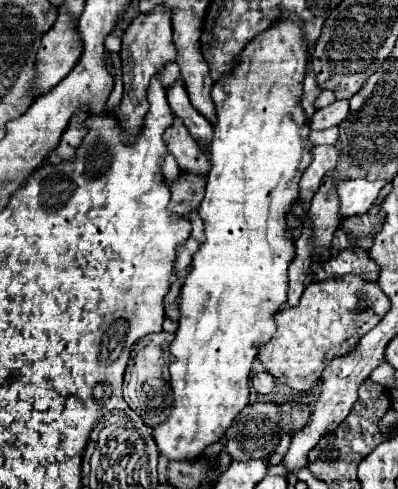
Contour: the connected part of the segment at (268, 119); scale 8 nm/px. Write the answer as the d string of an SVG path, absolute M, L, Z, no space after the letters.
M288 16L288 18L280 18L280 22L276 22L268 34L260 34L254 42L250 42L244 48L244 54L240 54L240 64L236 66L236 70L230 76L220 78L214 88L212 88L212 100L216 106L216 124L214 124L214 138L210 142L210 152L208 152L208 160L212 164L212 170L208 174L208 184L206 184L206 194L204 200L200 204L200 218L204 222L204 236L206 240L200 244L198 252L192 256L192 264L190 264L190 272L182 282L182 290L180 290L180 300L178 300L178 310L180 310L180 320L178 320L178 330L176 336L170 344L170 352L174 356L174 362L170 362L170 386L174 392L174 400L172 400L172 412L168 414L168 420L160 422L160 426L154 426L154 440L158 444L158 450L162 456L166 456L168 462L192 462L196 458L200 458L200 454L214 442L222 440L222 436L226 434L228 426L234 422L234 418L244 410L244 406L248 406L248 396L250 396L250 388L248 388L248 380L250 380L250 368L252 362L258 354L258 346L268 342L274 332L276 332L276 324L272 320L272 316L284 308L286 304L286 292L288 292L288 266L294 258L294 244L292 240L288 240L286 234L286 214L294 202L294 198L298 196L298 182L300 176L304 172L304 168L312 162L310 156L310 142L308 142L308 134L310 134L310 126L306 122L304 110L298 104L300 94L302 94L302 80L304 80L304 72L306 72L306 62L308 62L308 44L306 38L300 34L300 26L296 24L296 16Z

